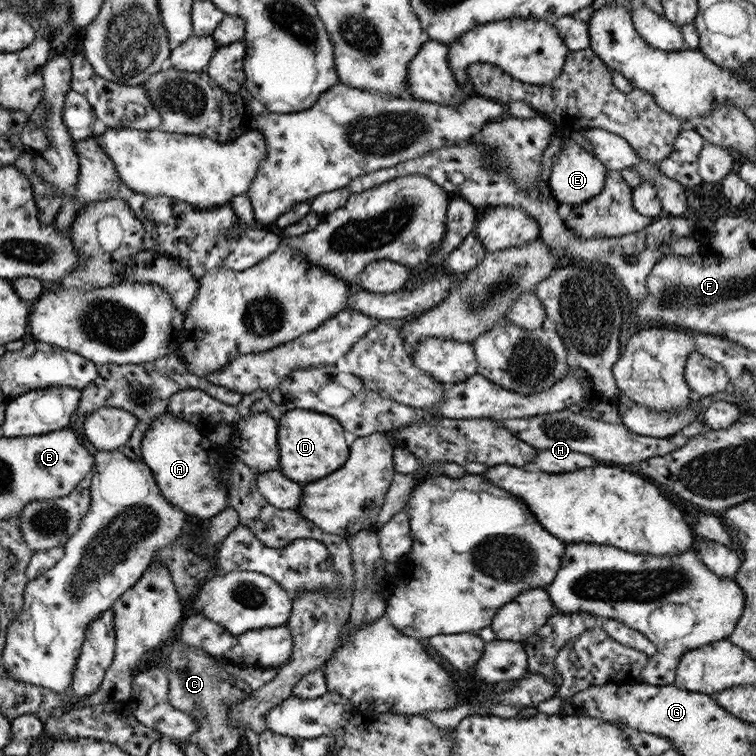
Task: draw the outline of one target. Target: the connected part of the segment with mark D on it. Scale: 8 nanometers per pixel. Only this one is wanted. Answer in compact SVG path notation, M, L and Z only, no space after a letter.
M303 409L287 410L276 420L278 468L285 478L300 484L319 480L335 472L348 457L342 426L332 416Z

